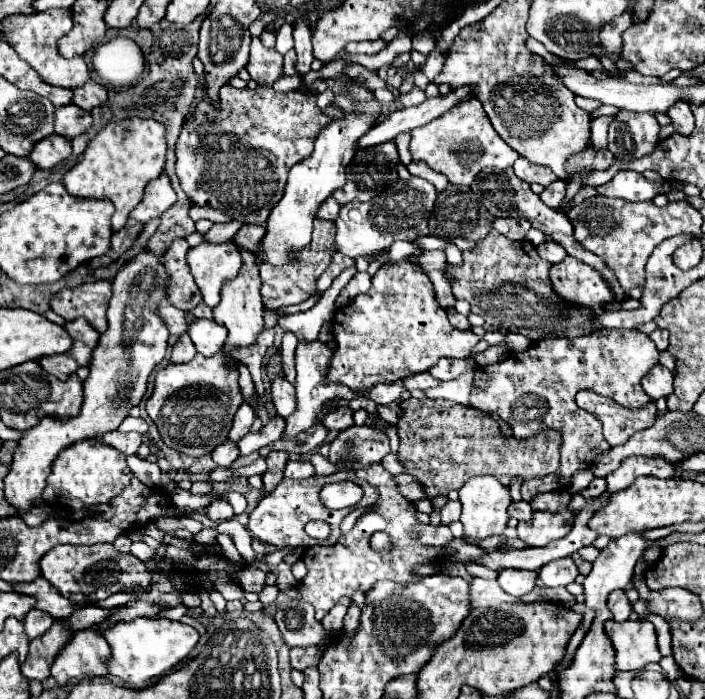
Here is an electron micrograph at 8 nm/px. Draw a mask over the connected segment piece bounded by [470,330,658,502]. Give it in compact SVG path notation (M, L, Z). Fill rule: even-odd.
M598 330L590 336L580 338L556 338L556 340L540 340L532 342L528 350L510 354L502 362L480 366L474 374L472 390L470 390L470 406L478 408L488 414L496 414L500 420L504 420L516 438L528 438L532 434L538 434L542 430L556 430L562 436L560 444L560 468L554 474L548 474L544 478L528 480L522 484L522 500L530 502L534 494L538 492L560 492L570 486L570 478L576 470L590 468L598 454L604 454L610 450L610 444L604 442L602 436L602 422L588 414L586 410L578 408L576 394L580 390L592 390L596 394L608 396L614 402L628 406L628 408L642 408L650 402L650 396L642 390L640 380L648 374L650 368L658 364L658 348L656 344L638 330Z

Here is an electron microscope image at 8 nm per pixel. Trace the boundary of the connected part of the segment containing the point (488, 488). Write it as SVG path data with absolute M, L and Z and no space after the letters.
M474 476L460 488L460 502L462 502L462 516L460 522L464 526L466 540L486 540L490 536L502 534L508 524L508 506L512 504L510 492L502 486L494 476Z

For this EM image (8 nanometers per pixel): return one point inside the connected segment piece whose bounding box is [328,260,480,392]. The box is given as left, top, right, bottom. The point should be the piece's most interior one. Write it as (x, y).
(397, 328)

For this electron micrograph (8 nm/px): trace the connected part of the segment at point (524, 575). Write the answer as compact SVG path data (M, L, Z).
M502 570L498 576L500 586L512 596L524 596L536 586L538 572L530 570Z

